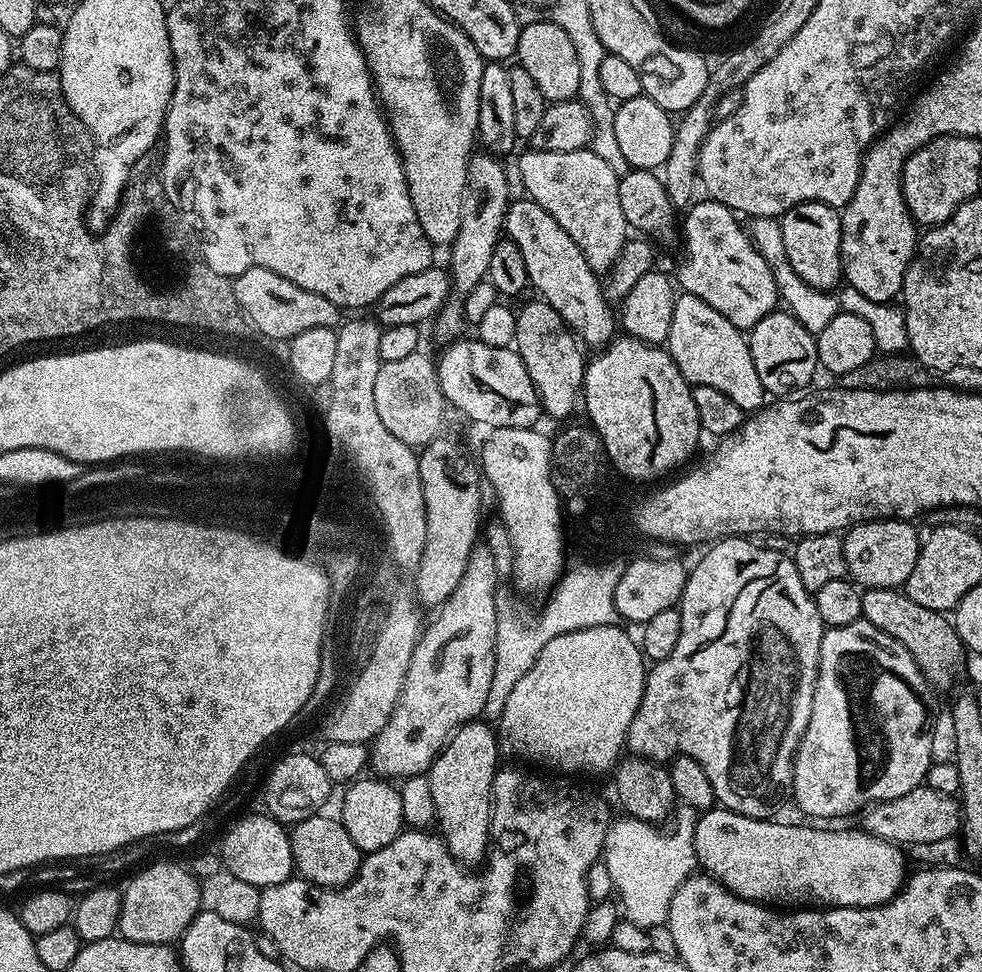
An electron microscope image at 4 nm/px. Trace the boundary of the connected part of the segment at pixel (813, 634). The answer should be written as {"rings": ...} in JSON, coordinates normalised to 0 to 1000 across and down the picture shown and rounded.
{"rings":[[[743,551],[728,557],[715,578],[701,590],[701,598],[697,601],[690,622],[695,636],[695,652],[690,652],[690,665],[686,665],[682,677],[667,680],[659,688],[654,722],[650,726],[650,735],[646,735],[646,743],[642,743],[637,770],[641,775],[665,784],[680,784],[690,778],[707,780],[707,784],[711,784],[715,792],[719,792],[719,800],[723,800],[723,809],[727,809],[727,817],[736,830],[757,840],[780,844],[787,838],[786,830],[800,819],[807,809],[809,780],[817,755],[821,755],[825,730],[829,726],[833,677],[841,643],[834,634],[828,610],[823,609],[821,603],[817,603],[817,595],[813,595],[811,579],[807,577],[805,571],[797,572],[786,564],[773,564],[765,559],[768,558],[756,551]]]}

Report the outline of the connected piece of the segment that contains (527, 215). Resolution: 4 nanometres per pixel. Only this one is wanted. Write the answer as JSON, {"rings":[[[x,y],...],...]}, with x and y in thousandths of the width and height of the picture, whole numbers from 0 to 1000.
{"rings":[[[537,204],[522,205],[518,209],[517,218],[513,222],[513,239],[516,246],[522,247],[527,257],[532,257],[538,291],[543,297],[546,295],[550,299],[549,308],[562,315],[596,355],[599,353],[601,357],[607,358],[603,360],[614,359],[616,355],[623,353],[629,342],[628,322],[615,305],[612,285],[603,277],[601,270],[597,270],[593,257],[585,253],[585,245],[580,245],[580,241],[576,241],[576,237],[572,237],[572,233],[568,233],[568,228],[564,228],[564,224],[556,220],[556,216],[552,216],[552,212],[548,212],[543,206]]]}

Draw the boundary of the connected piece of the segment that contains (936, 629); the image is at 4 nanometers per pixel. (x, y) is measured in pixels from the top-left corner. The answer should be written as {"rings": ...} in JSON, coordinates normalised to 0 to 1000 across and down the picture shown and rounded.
{"rings":[[[911,605],[883,606],[877,612],[877,628],[879,637],[927,669],[931,681],[950,709],[965,708],[977,698],[982,687],[984,668],[973,641],[962,631],[943,628],[943,623],[935,623],[935,619],[928,617],[920,607]]]}

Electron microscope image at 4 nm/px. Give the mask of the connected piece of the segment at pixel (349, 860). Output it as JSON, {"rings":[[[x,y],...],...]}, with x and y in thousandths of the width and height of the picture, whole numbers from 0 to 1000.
{"rings":[[[323,837],[296,849],[293,861],[297,887],[304,904],[315,905],[317,909],[323,909],[329,914],[347,914],[363,902],[369,879],[365,870],[360,870],[356,858],[352,858],[345,843],[341,838],[334,838]]]}

